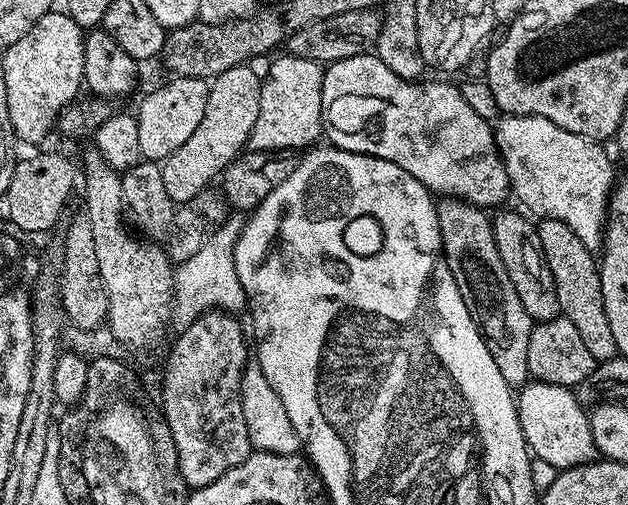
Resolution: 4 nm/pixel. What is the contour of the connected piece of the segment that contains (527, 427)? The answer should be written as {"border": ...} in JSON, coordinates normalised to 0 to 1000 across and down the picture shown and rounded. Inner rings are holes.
{"border":[[[849,752],[826,772],[825,808],[834,869],[854,909],[868,911],[887,931],[912,929],[951,911],[938,820],[932,804],[917,792],[916,776],[906,764]]]}

